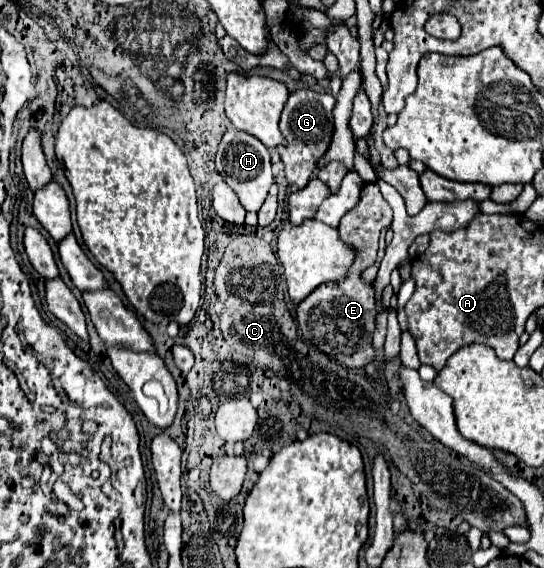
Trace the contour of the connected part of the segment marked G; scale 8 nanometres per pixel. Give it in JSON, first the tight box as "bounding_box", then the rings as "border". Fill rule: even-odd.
{"bounding_box":[277,88,335,188],"border":[[[307,88],[295,90],[289,96],[289,100],[285,102],[279,128],[281,128],[281,134],[287,144],[277,148],[277,152],[285,164],[287,180],[297,188],[307,186],[315,168],[319,166],[319,160],[325,156],[325,152],[329,148],[331,134],[333,134],[333,106],[335,106],[335,98],[331,94],[313,92]]]}

